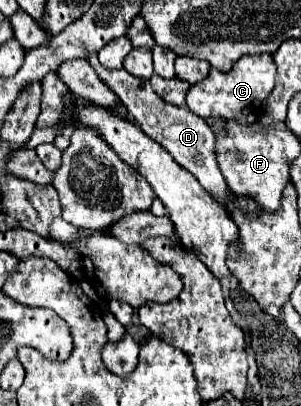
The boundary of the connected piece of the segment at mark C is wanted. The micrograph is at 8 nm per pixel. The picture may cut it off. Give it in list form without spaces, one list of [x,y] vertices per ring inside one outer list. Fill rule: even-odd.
[[[244,55],[234,63],[230,71],[218,71],[210,69],[208,77],[196,85],[192,85],[186,93],[186,105],[188,109],[202,117],[222,117],[222,119],[238,119],[248,113],[256,113],[262,109],[264,99],[270,95],[276,79],[276,65],[272,61],[272,55]]]

